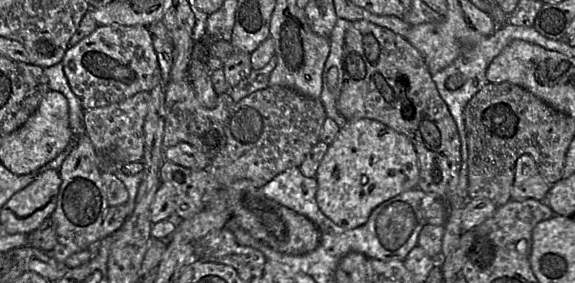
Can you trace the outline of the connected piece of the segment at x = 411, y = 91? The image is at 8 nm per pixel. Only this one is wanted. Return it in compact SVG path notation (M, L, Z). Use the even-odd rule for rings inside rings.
M370 21L352 22L345 34L342 55L342 87L337 100L338 112L347 120L376 120L408 137L419 163L418 189L436 194L447 206L441 255L449 256L457 247L463 232L460 227L462 208L467 200L457 195L461 168L461 140L456 123L441 98L423 56L404 37Z

